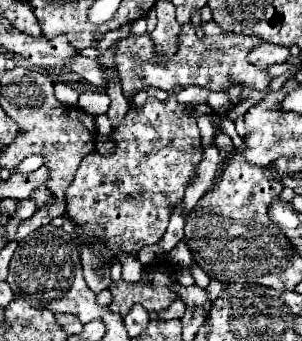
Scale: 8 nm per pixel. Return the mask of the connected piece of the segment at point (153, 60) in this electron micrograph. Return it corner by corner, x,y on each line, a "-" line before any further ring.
214,21
202,23
204,27
204,37
196,35
196,27
192,23
184,25
180,31
180,49
174,57
158,57
152,47
152,39
144,35
134,35
130,33
128,39
122,39
116,47
116,73
122,79
122,89
124,95
132,95
144,87
158,87
164,91
172,91
174,85
198,85
208,91
226,91
230,83
244,83
244,93
242,99
250,89
260,89
266,91
270,83
270,75
264,69
254,67
252,63
246,61
246,55
252,47
262,43
258,37
248,37
248,35
236,35
236,33
212,33

